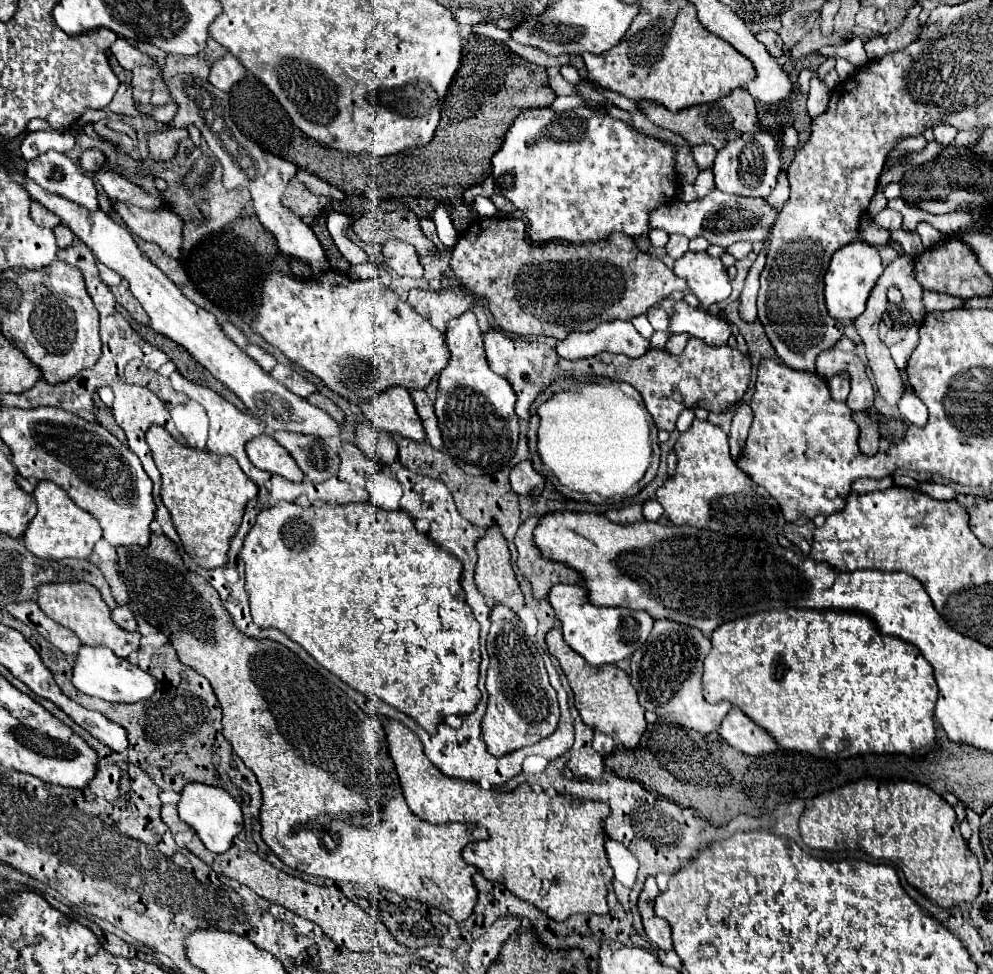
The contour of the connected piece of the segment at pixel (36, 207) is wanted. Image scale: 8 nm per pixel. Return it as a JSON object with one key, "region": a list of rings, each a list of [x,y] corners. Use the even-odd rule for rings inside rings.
{"region":[[[32,200],[32,208],[30,208],[30,214],[34,218],[36,224],[44,226],[44,228],[54,228],[60,224],[60,218],[56,218],[56,214],[52,214],[50,210],[46,210],[42,204],[38,204],[36,200]]]}

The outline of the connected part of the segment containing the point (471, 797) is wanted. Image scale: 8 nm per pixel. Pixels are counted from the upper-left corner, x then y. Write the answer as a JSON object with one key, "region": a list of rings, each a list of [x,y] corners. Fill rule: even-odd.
{"region":[[[390,720],[386,724],[386,736],[390,744],[392,760],[396,762],[396,772],[402,784],[402,792],[408,808],[422,820],[432,824],[446,822],[464,822],[476,824],[490,832],[488,842],[476,842],[474,846],[464,848],[462,856],[468,864],[476,866],[480,874],[490,882],[500,882],[516,898],[534,904],[548,918],[562,922],[574,914],[608,914],[606,894],[608,884],[612,882],[612,868],[604,852],[604,818],[610,816],[610,806],[606,802],[580,800],[572,796],[554,796],[548,798],[544,792],[534,792],[528,784],[520,784],[512,792],[482,790],[478,784],[468,780],[456,780],[442,774],[424,754],[420,738],[400,722]]]}

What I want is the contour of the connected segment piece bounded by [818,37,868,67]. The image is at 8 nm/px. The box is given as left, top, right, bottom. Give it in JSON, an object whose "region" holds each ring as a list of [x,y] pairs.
{"region":[[[854,37],[848,43],[837,46],[824,46],[818,50],[818,56],[839,56],[858,67],[868,62],[867,54],[864,50],[864,43],[857,37]]]}

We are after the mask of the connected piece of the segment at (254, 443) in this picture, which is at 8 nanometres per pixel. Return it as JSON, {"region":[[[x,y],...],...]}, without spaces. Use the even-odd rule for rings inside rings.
{"region":[[[260,434],[256,438],[252,438],[246,446],[244,446],[250,462],[266,472],[278,474],[290,482],[300,482],[304,480],[302,470],[296,466],[296,462],[292,462],[292,458],[288,458],[288,452],[270,436]]]}

